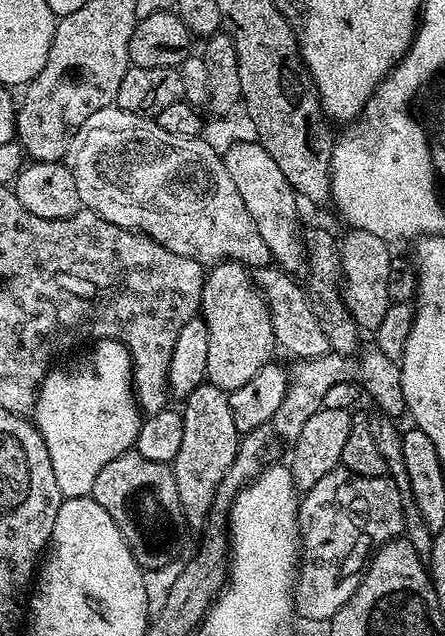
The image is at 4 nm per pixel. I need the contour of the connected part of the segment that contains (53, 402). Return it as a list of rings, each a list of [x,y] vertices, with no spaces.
[[[102,339],[96,340],[95,345],[88,353],[83,353],[76,359],[72,365],[63,365],[52,368],[48,372],[47,378],[39,384],[39,394],[35,400],[33,410],[33,424],[38,429],[39,434],[43,437],[45,447],[49,451],[49,459],[53,463],[53,475],[57,475],[57,487],[61,487],[64,498],[68,497],[85,497],[90,494],[93,483],[97,479],[98,473],[101,472],[101,467],[105,467],[105,463],[109,463],[113,459],[117,459],[122,453],[128,452],[134,446],[137,439],[137,431],[139,430],[139,422],[141,420],[141,410],[139,402],[135,400],[135,390],[131,384],[131,353],[123,346],[122,341],[116,339],[113,341],[105,341]]]

